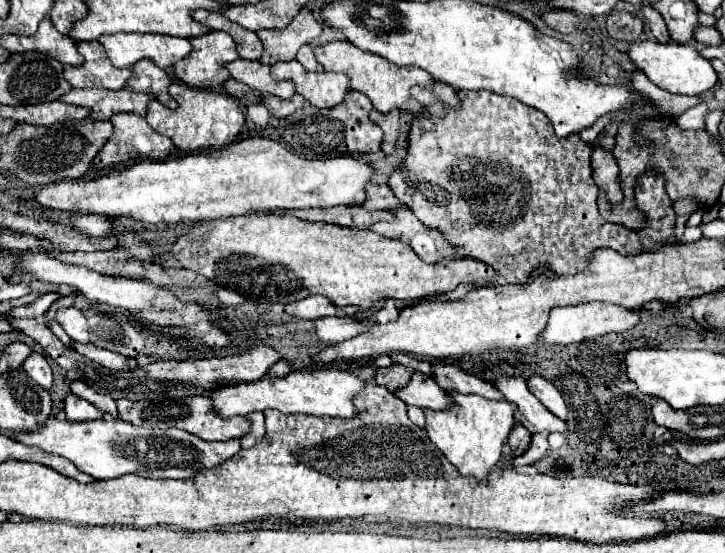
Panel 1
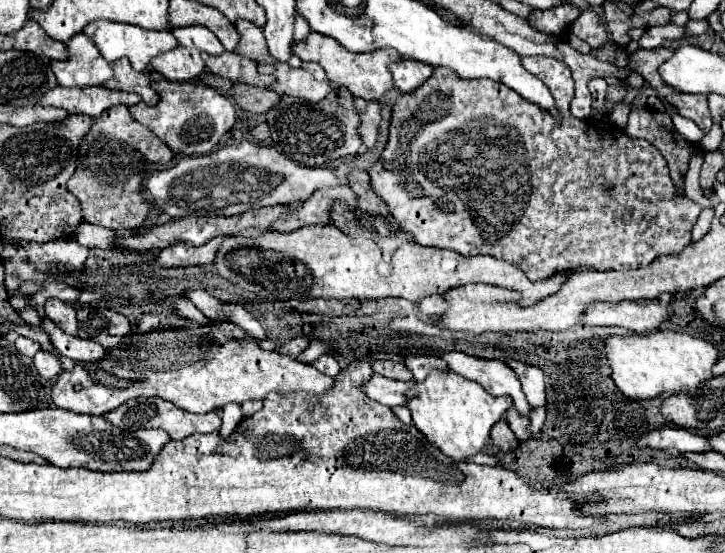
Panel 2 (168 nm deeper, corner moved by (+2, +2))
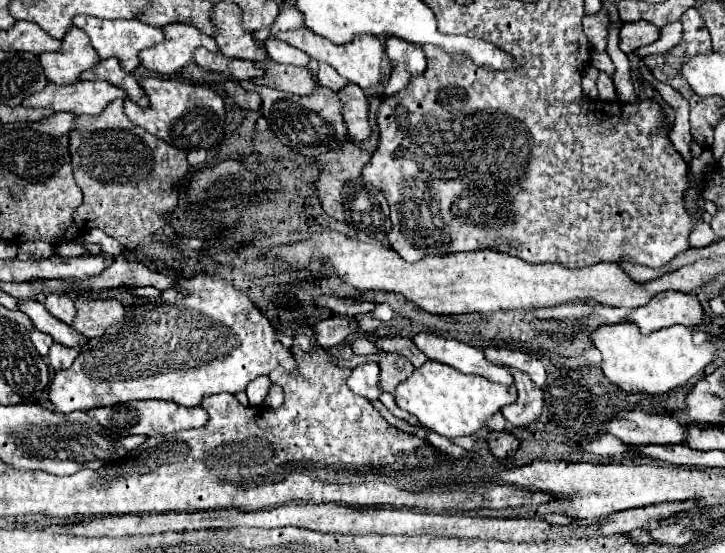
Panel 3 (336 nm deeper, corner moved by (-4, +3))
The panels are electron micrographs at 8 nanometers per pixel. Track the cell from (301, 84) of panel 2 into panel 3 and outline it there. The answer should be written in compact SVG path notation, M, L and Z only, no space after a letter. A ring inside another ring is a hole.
M274 61L260 63L264 67L264 77L254 79L258 85L266 85L272 89L280 89L294 95L308 95L314 93L316 81L312 77L312 71L306 67L292 67L292 65L280 65Z

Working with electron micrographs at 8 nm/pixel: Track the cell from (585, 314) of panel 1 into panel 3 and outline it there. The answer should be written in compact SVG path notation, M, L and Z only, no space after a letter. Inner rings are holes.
M666 291L650 299L648 305L632 309L622 321L638 325L640 333L654 333L672 325L698 325L706 321L702 305L690 293Z

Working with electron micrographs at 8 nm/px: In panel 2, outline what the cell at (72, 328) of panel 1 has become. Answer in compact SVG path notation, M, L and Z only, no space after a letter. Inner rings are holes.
M50 298L44 304L44 314L56 326L60 326L66 334L76 334L76 310L70 304L64 304L56 298Z

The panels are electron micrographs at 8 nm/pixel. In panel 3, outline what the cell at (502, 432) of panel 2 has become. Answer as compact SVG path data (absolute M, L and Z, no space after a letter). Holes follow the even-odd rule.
M492 431L488 437L488 445L496 457L504 459L504 457L512 457L516 453L520 441L510 431Z

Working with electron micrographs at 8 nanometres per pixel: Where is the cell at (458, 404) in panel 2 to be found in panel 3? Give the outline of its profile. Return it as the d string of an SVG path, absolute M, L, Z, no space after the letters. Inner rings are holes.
M428 361L396 387L394 397L400 409L418 417L422 427L432 429L446 439L456 439L484 429L488 419L492 419L504 405L516 401L516 389L490 383L478 375L464 375L438 361Z

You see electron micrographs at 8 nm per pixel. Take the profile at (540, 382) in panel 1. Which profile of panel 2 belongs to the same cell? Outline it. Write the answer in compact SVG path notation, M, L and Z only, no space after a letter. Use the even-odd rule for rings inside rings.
M506 360L506 364L518 374L522 390L532 406L546 406L546 392L544 392L544 374L536 366L528 366L518 360Z

